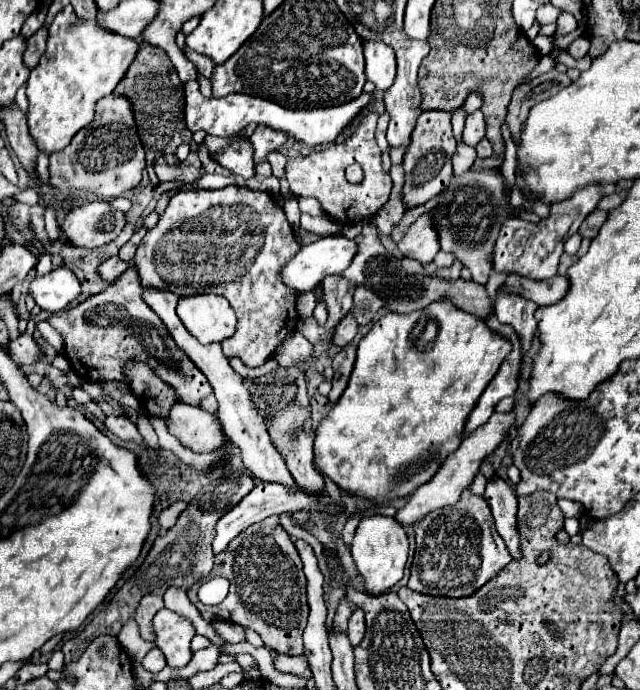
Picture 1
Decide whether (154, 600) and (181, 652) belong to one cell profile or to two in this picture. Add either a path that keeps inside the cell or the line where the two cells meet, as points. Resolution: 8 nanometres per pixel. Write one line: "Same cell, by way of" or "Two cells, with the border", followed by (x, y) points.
Two cells, with the border (154, 642), (154, 640), (156, 639), (156, 633), (154, 632), (152, 626), (152, 620), (153, 617), (157, 614), (157, 611), (160, 611), (164, 606)

